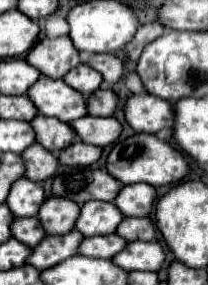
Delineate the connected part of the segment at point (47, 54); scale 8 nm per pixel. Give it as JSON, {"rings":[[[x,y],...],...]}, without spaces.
{"rings":[[[59,36],[59,38],[43,38],[39,40],[27,54],[27,62],[31,66],[35,66],[37,70],[41,70],[41,74],[49,76],[49,78],[63,78],[71,68],[81,64],[81,56],[77,52],[77,48],[73,46],[69,36]]]}

